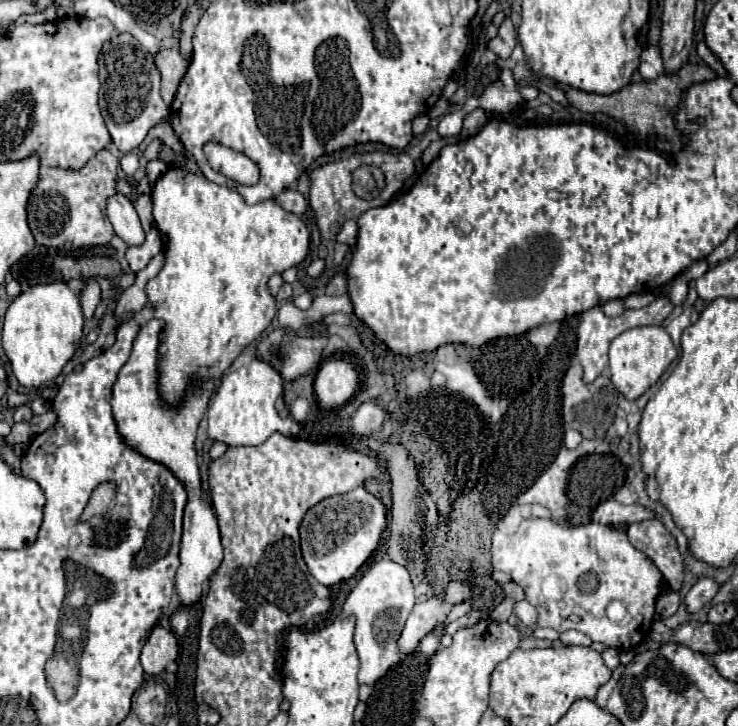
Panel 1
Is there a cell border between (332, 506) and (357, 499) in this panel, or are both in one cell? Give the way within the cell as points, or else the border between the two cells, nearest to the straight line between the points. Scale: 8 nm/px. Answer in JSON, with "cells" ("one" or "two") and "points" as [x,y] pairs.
{"cells":"one","points":[[344,501]]}

